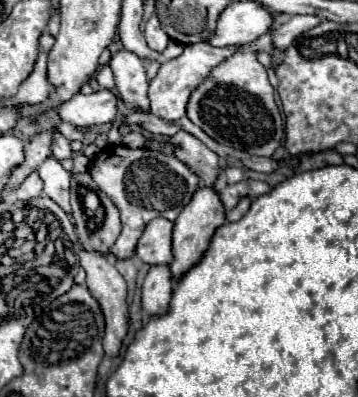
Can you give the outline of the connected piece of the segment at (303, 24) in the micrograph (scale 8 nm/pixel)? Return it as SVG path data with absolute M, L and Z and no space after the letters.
M292 15L288 21L284 21L280 27L274 29L272 39L278 49L286 49L298 35L310 31L320 21L322 19L318 19L318 15Z

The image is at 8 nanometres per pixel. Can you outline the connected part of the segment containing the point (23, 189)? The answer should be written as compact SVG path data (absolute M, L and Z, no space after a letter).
M38 173L34 175L28 175L16 189L16 197L18 199L34 199L34 197L40 197L42 195L42 179L38 177Z

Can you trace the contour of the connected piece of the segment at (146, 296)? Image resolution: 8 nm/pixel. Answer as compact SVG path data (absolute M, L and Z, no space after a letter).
M152 265L142 285L142 307L148 317L168 311L174 277L168 265Z

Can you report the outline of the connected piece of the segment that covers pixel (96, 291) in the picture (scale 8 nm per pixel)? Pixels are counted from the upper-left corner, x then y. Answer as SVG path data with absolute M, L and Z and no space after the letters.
M80 251L80 265L86 271L86 287L90 289L90 293L98 299L102 313L106 317L106 333L104 333L104 351L106 355L114 357L118 355L120 347L122 347L122 339L128 331L128 303L126 303L126 281L124 277L118 273L118 269L112 265L112 261L98 253L98 251Z

